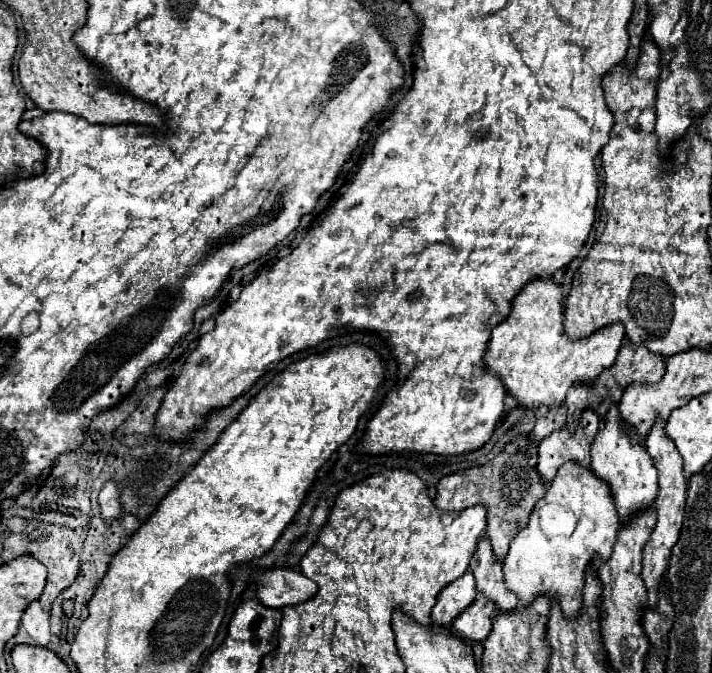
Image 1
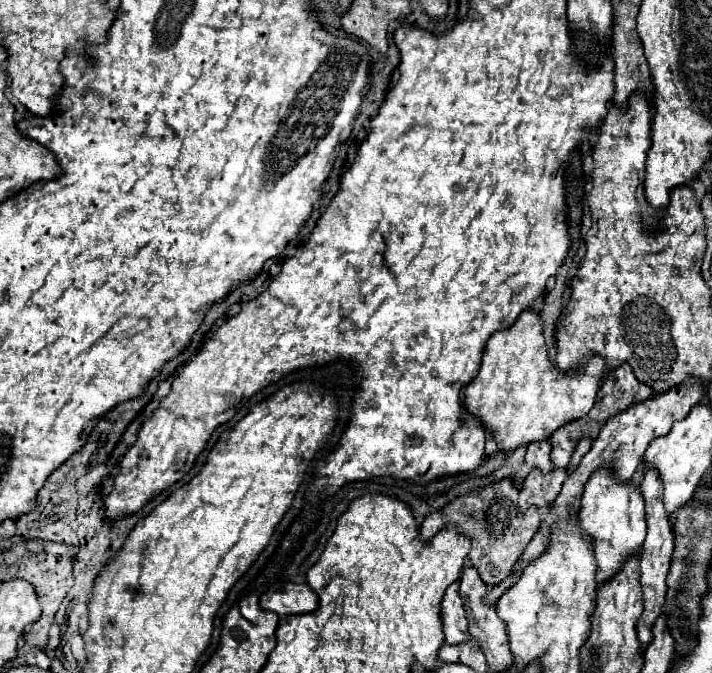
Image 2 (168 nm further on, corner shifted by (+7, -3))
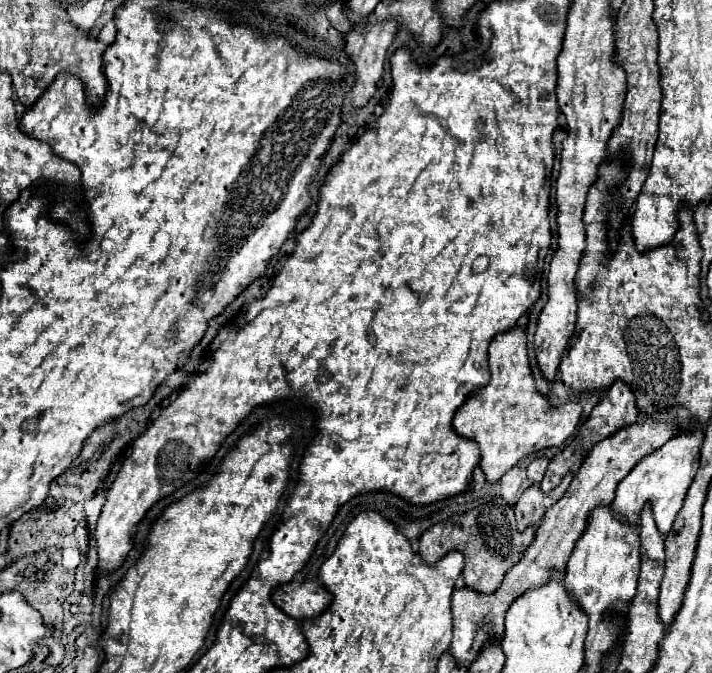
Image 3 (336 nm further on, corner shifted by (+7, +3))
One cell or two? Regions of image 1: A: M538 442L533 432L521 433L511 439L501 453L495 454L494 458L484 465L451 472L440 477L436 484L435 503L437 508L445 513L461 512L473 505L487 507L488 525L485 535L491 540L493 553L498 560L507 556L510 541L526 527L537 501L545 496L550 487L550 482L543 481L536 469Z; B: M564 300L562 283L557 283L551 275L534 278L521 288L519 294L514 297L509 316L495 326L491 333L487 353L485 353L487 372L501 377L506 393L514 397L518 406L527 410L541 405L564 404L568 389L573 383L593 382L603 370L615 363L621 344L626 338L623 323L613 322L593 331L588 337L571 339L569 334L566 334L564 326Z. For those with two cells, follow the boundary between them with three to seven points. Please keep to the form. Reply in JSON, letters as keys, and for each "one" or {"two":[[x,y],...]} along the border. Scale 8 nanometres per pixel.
{"A":"one","B":"one"}

